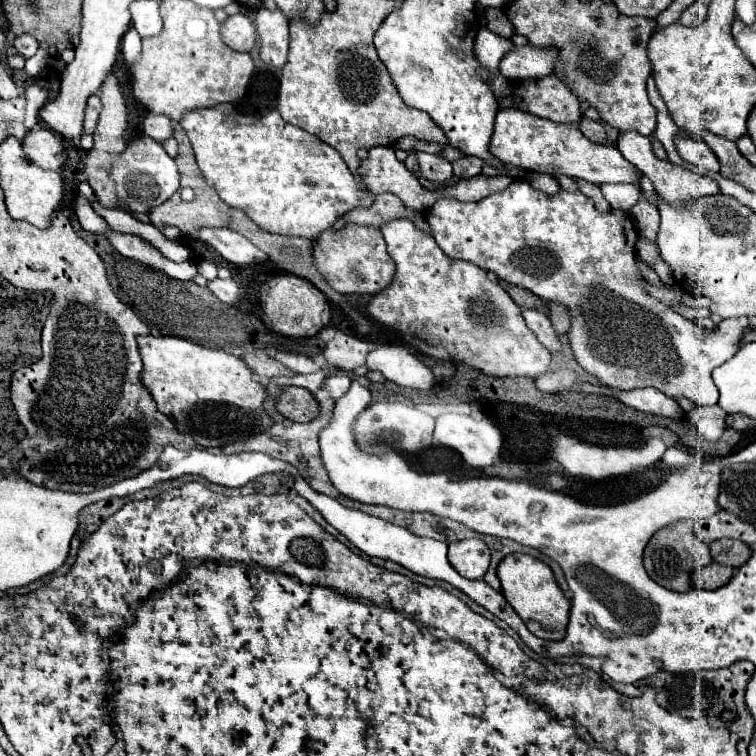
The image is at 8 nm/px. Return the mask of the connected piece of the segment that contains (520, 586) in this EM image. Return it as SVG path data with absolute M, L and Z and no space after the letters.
M510 554L498 566L498 578L502 582L502 594L514 612L526 622L528 630L542 640L562 640L566 636L570 600L564 596L554 580L548 564L528 554Z

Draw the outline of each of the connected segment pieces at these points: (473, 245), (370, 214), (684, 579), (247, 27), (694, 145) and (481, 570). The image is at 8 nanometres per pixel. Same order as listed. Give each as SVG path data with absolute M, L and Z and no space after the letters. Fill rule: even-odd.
M516 178L506 190L502 192L496 192L496 194L490 194L486 196L484 200L480 202L458 202L458 200L448 200L448 198L440 198L432 208L430 212L426 212L426 218L432 218L432 230L434 230L434 240L436 244L444 250L444 254L448 254L450 258L456 258L456 260L464 260L464 262L472 262L476 266L480 266L482 270L486 272L492 272L498 276L498 280L502 282L508 282L508 284L514 284L514 286L520 286L520 288L526 288L530 292L534 292L536 296L540 296L542 300L552 300L552 302L562 302L564 306L570 308L572 312L572 326L570 332L568 332L568 340L570 340L570 346L572 346L572 352L574 352L574 358L578 360L578 364L588 372L592 374L596 380L600 380L604 386L610 386L610 388L616 388L616 390L636 390L636 388L646 388L646 386L652 386L660 392L664 392L668 398L690 398L696 406L714 406L718 402L718 388L712 380L712 370L720 364L724 364L726 360L730 360L738 350L740 350L740 344L746 336L746 332L750 330L750 320L748 316L738 316L738 318L724 318L722 322L716 324L716 328L704 328L680 314L676 314L674 310L670 310L668 306L664 306L662 302L658 302L656 298L648 296L646 290L642 288L642 274L636 266L636 240L638 240L638 234L634 230L632 224L628 224L628 216L624 212L616 212L616 210L610 210L606 214L600 214L592 200L580 192L572 194L572 192L558 192L554 196L548 196L536 188L530 186L528 180L524 178ZM590 290L590 294L596 294L594 298L584 298L584 292Z
M382 193L376 196L374 204L370 208L356 208L348 212L344 218L352 224L372 224L372 226L382 226L384 222L390 222L394 218L408 218L416 220L420 212L409 211L394 194Z
M692 520L674 522L666 528L660 528L654 538L648 542L644 550L644 568L652 580L656 580L660 586L676 592L688 592L692 588L692 572L702 568L704 564L712 562L708 544L698 540L698 536L692 530Z
M242 12L228 16L228 20L220 28L220 36L232 50L238 52L252 52L256 46L256 28Z
M698 138L678 140L678 142L676 142L676 150L678 150L678 154L680 154L686 162L704 166L704 168L708 168L708 170L712 170L712 172L718 172L718 170L720 170L720 162L718 162L716 154L710 150L710 146L708 146L704 140L698 140Z
M480 538L460 540L448 546L448 560L458 574L470 580L480 580L490 566L490 550Z

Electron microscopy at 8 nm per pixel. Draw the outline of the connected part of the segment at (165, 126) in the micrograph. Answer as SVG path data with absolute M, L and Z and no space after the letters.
M148 114L144 122L144 132L154 140L162 142L172 136L172 120L162 114Z

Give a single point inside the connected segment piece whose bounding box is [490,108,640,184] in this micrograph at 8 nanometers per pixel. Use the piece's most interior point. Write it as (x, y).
(536, 144)

